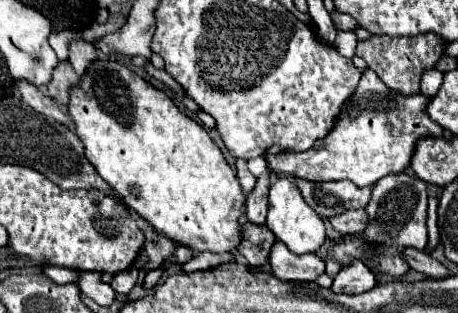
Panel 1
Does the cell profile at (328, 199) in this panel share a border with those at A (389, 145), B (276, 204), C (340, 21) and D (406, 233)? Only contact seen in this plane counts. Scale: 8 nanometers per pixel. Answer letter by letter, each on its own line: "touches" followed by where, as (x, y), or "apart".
A: touches (332, 180)
B: touches (304, 198)
C: apart
D: touches (370, 198)

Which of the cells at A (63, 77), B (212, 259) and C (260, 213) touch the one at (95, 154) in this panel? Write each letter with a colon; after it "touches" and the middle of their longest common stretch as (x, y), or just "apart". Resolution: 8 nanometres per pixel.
A: touches (70, 89)
B: touches (215, 252)
C: touches (244, 201)

